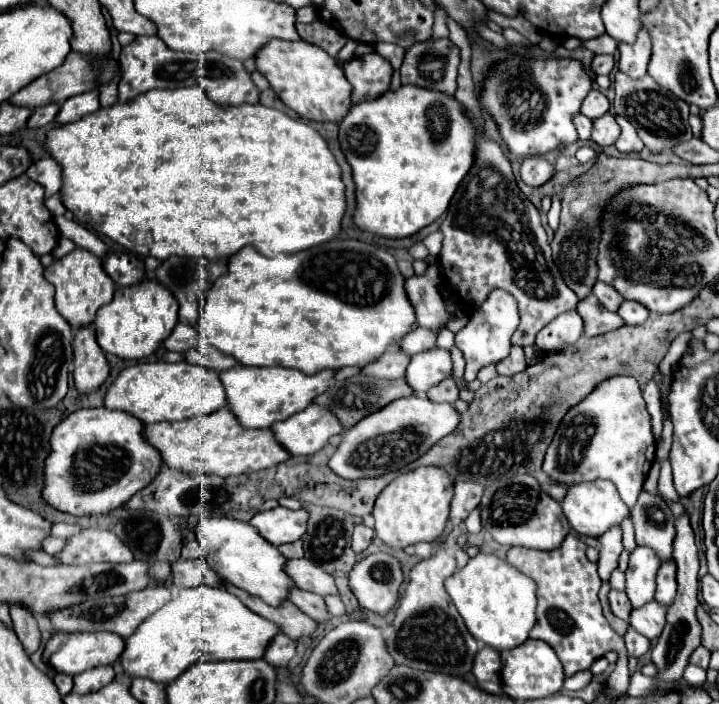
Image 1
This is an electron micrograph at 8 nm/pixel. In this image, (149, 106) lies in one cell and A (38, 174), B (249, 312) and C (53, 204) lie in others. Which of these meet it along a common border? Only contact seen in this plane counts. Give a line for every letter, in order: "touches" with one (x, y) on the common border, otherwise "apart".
A: touches (60, 170)
B: touches (279, 255)
C: touches (62, 201)

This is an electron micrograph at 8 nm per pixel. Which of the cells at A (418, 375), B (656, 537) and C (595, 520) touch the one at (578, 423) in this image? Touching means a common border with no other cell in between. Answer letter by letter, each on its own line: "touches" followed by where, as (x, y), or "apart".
A: apart
B: touches (637, 498)
C: touches (609, 481)

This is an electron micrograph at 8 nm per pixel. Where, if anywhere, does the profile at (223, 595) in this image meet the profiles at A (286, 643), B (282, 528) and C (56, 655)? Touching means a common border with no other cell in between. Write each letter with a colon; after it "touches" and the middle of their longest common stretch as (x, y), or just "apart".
A: touches (268, 643)
B: apart
C: touches (121, 652)

